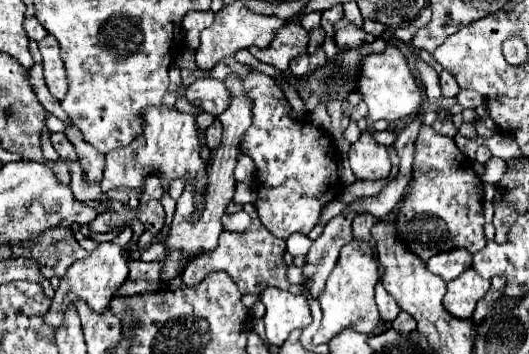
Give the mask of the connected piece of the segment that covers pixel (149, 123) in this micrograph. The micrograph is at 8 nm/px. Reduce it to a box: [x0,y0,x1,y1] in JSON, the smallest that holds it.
[102,106,206,190]

